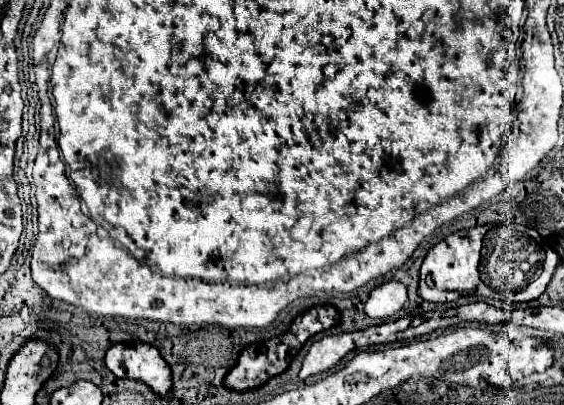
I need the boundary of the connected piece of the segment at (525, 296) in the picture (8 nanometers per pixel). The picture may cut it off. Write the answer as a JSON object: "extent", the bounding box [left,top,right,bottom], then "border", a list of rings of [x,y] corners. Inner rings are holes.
{"extent":[510,269,546,301],"border":[[[546,269],[542,271],[542,275],[538,279],[534,279],[534,283],[530,283],[530,287],[526,287],[526,291],[518,291],[518,295],[510,295],[510,301],[514,301],[514,299],[522,299],[522,301],[538,299],[544,293],[544,287],[546,287]]]}

